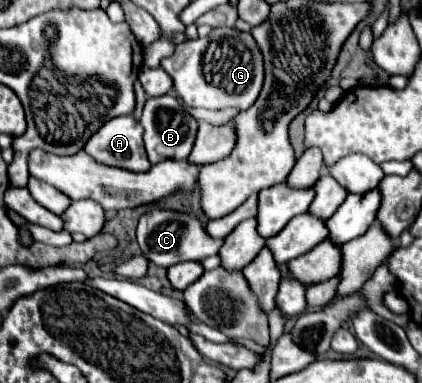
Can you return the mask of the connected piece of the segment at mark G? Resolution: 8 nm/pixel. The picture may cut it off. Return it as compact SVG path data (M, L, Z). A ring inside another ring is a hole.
M216 27L208 37L200 37L178 45L170 57L162 59L162 69L172 77L174 89L186 107L204 107L204 109L234 107L238 111L246 111L256 101L264 81L264 67L262 67L262 57L258 53L258 45L254 45L250 33L242 33L230 27Z

